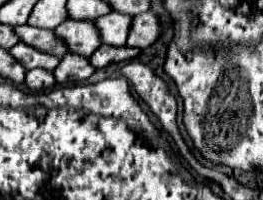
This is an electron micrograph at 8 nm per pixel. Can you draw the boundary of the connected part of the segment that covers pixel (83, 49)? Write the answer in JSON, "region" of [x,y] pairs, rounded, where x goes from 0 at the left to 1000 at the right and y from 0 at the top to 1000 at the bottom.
{"region":[[[255,95],[240,125],[209,145],[270,225],[278,265],[300,265],[316,285],[346,285],[346,265],[384,225],[384,175],[361,125],[361,105],[300,105],[300,95]]]}

